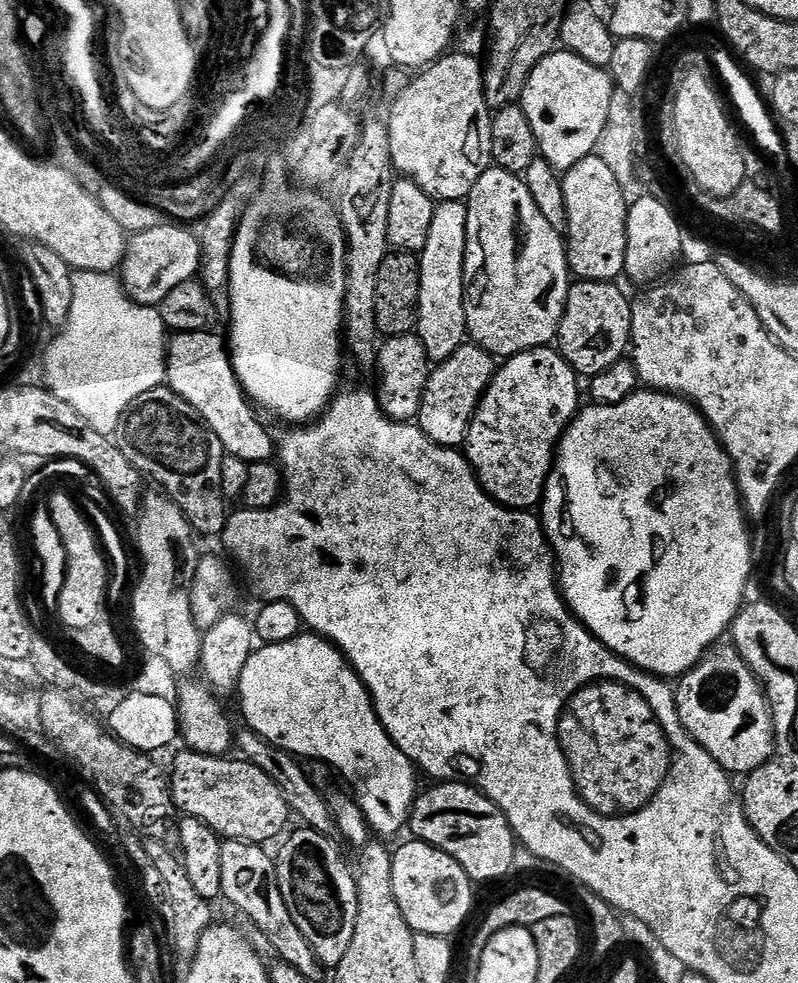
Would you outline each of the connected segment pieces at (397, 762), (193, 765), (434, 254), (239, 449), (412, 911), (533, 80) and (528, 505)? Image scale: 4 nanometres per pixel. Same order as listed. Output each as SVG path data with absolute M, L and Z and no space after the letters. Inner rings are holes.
M301 634L288 642L257 647L246 666L242 666L239 692L241 714L252 727L249 729L265 744L293 758L305 756L311 762L327 765L337 777L340 775L346 783L352 784L356 804L377 837L396 836L403 828L405 831L418 795L417 769L388 737L376 718L367 688L360 677L346 667L343 655L333 645L315 634Z
M184 750L177 758L176 765L170 768L170 789L175 811L192 820L201 820L205 829L224 840L267 845L267 840L274 839L287 826L290 817L288 803L261 768L243 758L228 759Z
M446 200L437 203L432 209L432 221L430 222L430 230L426 234L426 244L424 249L418 254L418 287L420 293L416 299L416 326L414 335L422 342L422 346L426 350L429 361L439 362L450 358L454 354L454 350L458 350L466 342L468 336L468 323L466 322L466 314L464 313L464 290L466 287L466 277L464 274L464 256L468 252L468 205L459 200Z
M181 332L166 348L166 388L193 408L195 419L221 444L236 462L268 462L274 456L274 440L252 417L253 405L232 368L226 344L212 333ZM212 431L212 432L211 432ZM213 436L213 437L212 437ZM272 456L272 457L271 457Z
M409 839L409 844L404 844L400 849L393 851L393 897L396 900L396 909L400 911L400 917L404 923L412 929L413 933L452 938L456 931L468 920L472 912L472 888L473 881L467 874L442 850L434 846L422 843L421 840Z
M557 50L542 58L542 62L538 62L538 66L526 82L518 104L530 122L530 130L536 139L539 155L547 160L549 167L563 174L597 151L604 128L607 126L613 91L613 81L607 71L575 56L571 51Z
M552 346L509 356L493 374L468 431L466 455L480 485L503 508L532 510L535 509L535 504L537 507L543 501L544 488L548 484L548 475L552 473L560 440L568 425L576 419L582 404L576 380L578 381L577 373L572 371L572 367Z

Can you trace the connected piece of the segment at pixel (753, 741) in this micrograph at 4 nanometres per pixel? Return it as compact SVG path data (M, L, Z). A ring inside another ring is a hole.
M713 647L699 664L679 677L674 688L676 713L680 715L688 734L708 751L710 758L714 758L714 762L718 762L725 772L751 774L764 767L776 751L776 729L772 726L772 709L768 706L765 689L748 669L748 663L740 657L735 647L720 647Z

